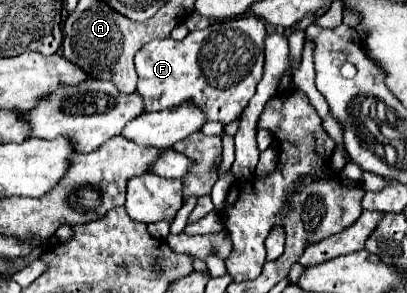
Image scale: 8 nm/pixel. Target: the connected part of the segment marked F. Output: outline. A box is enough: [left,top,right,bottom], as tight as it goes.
[134,16,266,124]

